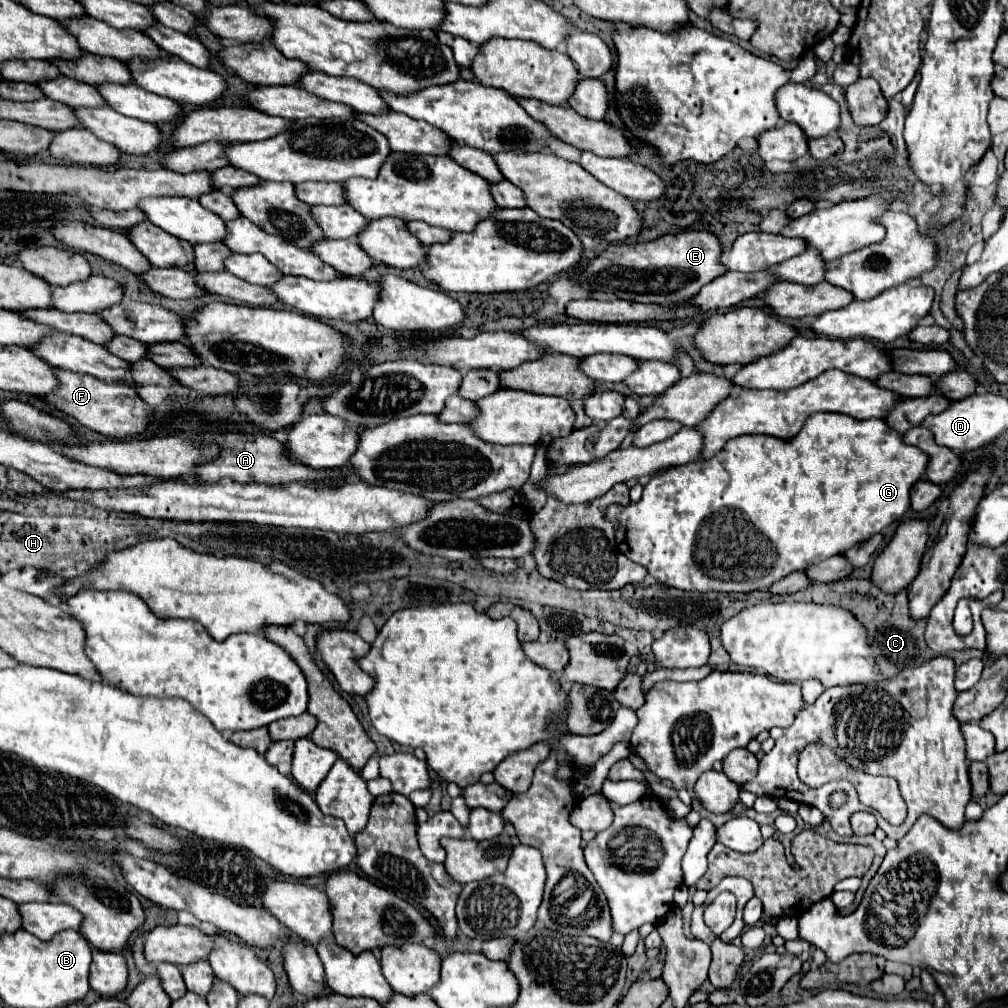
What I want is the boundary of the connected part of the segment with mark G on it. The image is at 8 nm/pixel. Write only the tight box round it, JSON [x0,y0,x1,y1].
[607,414,927,592]

